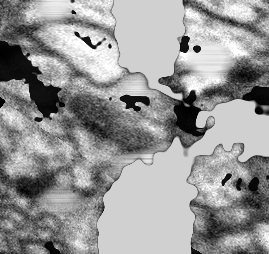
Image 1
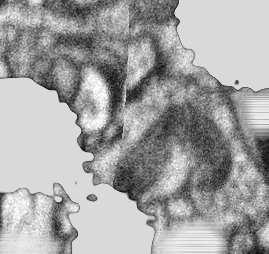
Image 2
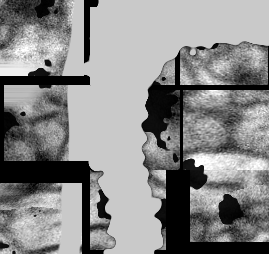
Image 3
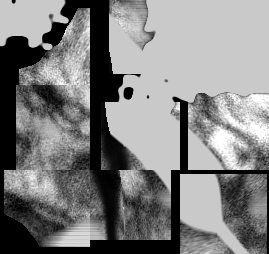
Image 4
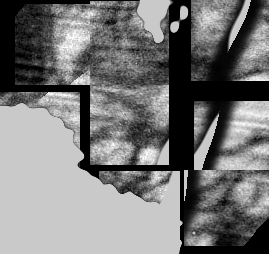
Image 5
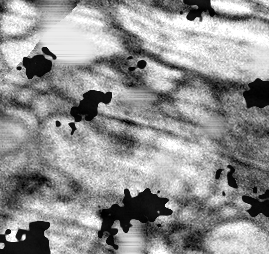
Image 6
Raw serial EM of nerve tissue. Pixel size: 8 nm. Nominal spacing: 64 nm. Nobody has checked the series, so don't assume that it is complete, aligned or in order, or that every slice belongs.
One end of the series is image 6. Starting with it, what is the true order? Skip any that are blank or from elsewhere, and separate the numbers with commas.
6, 3, 5, 1, 4, 2

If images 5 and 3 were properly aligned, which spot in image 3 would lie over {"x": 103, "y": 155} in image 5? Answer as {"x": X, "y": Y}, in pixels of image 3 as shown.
{"x": 42, "y": 133}

